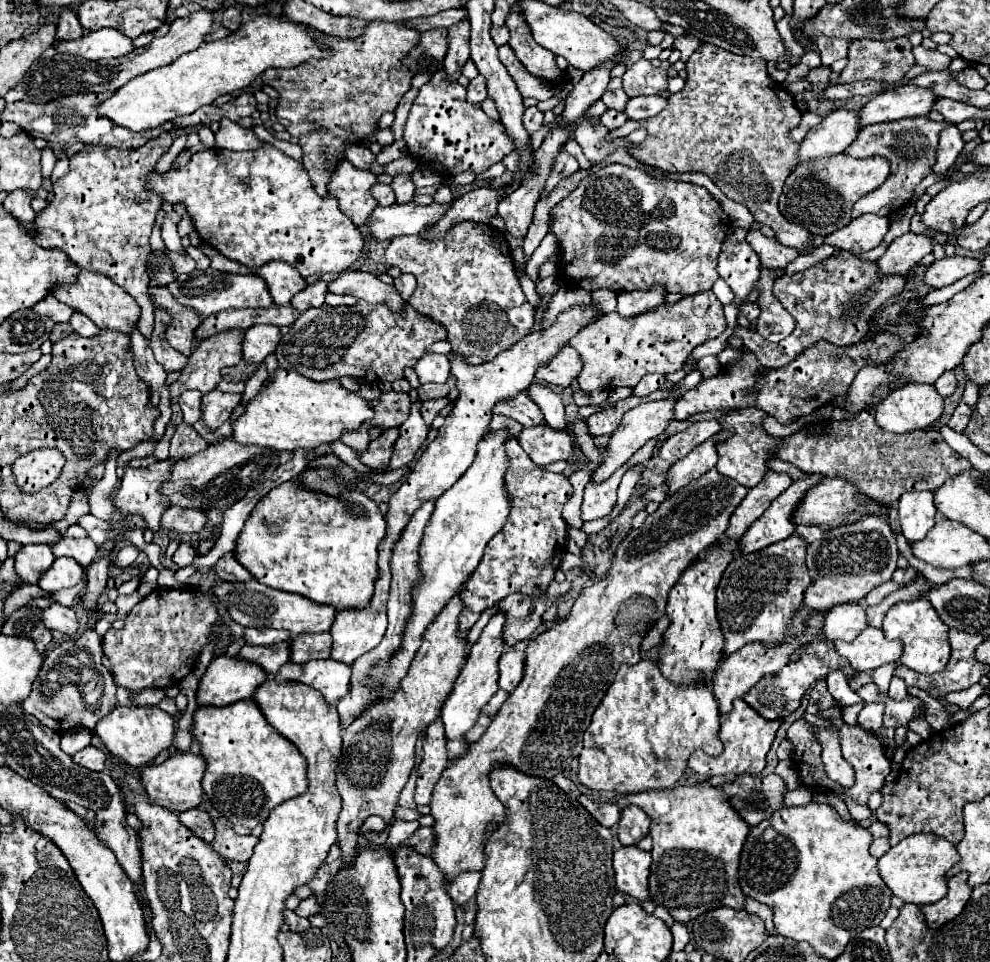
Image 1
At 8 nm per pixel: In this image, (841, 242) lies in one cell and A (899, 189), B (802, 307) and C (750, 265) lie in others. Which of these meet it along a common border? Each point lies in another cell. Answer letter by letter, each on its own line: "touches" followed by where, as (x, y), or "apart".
A: touches (871, 213)
B: touches (849, 251)
C: apart

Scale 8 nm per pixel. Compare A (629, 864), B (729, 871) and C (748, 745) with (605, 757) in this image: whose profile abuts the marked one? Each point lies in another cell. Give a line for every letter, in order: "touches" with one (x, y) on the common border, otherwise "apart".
A: apart
B: touches (642, 791)
C: touches (705, 752)

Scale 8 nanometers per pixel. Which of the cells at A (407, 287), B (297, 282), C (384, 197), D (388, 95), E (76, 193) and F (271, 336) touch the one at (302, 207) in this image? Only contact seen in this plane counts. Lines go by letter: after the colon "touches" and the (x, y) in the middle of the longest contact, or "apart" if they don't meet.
A: apart
B: touches (283, 261)
C: apart
D: touches (311, 180)
E: touches (151, 188)
F: apart

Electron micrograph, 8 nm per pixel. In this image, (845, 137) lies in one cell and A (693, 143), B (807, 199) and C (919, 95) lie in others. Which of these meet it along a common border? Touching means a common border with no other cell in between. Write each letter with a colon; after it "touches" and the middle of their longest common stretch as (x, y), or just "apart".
A: touches (797, 152)
B: touches (821, 157)
C: touches (860, 119)

